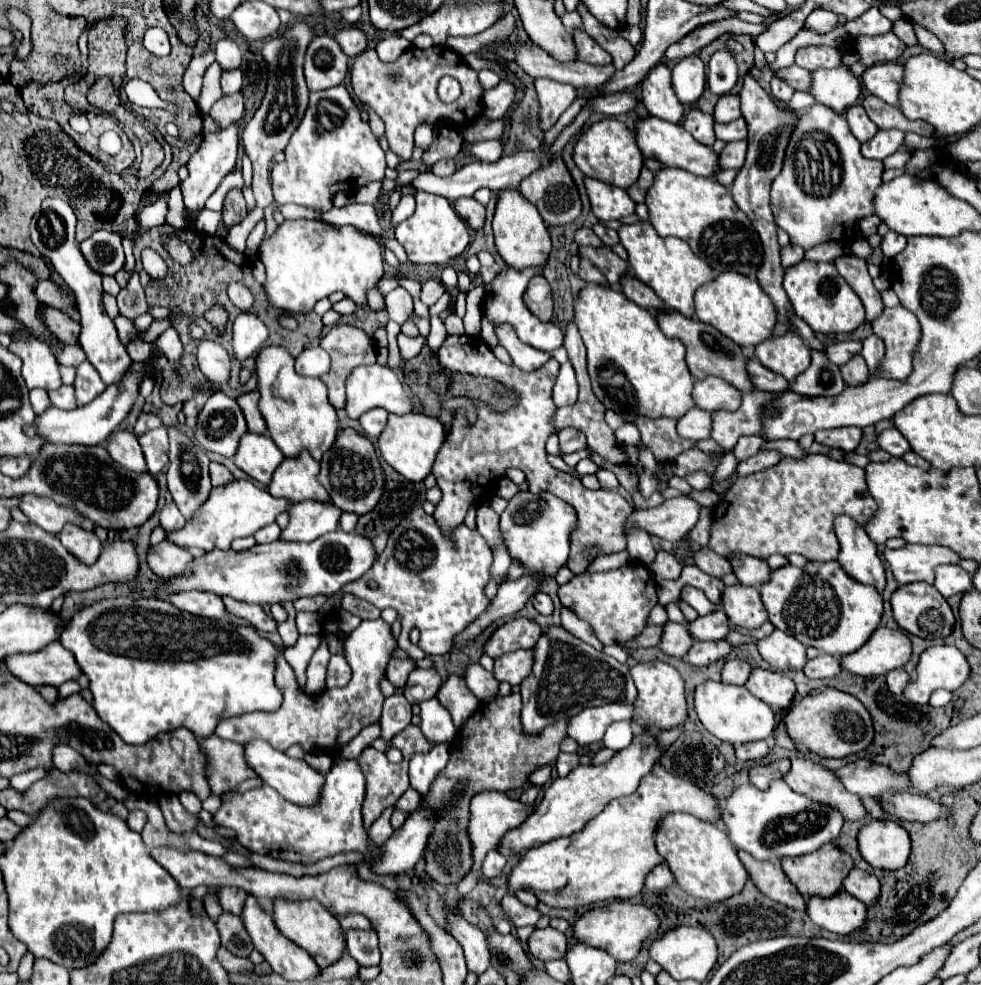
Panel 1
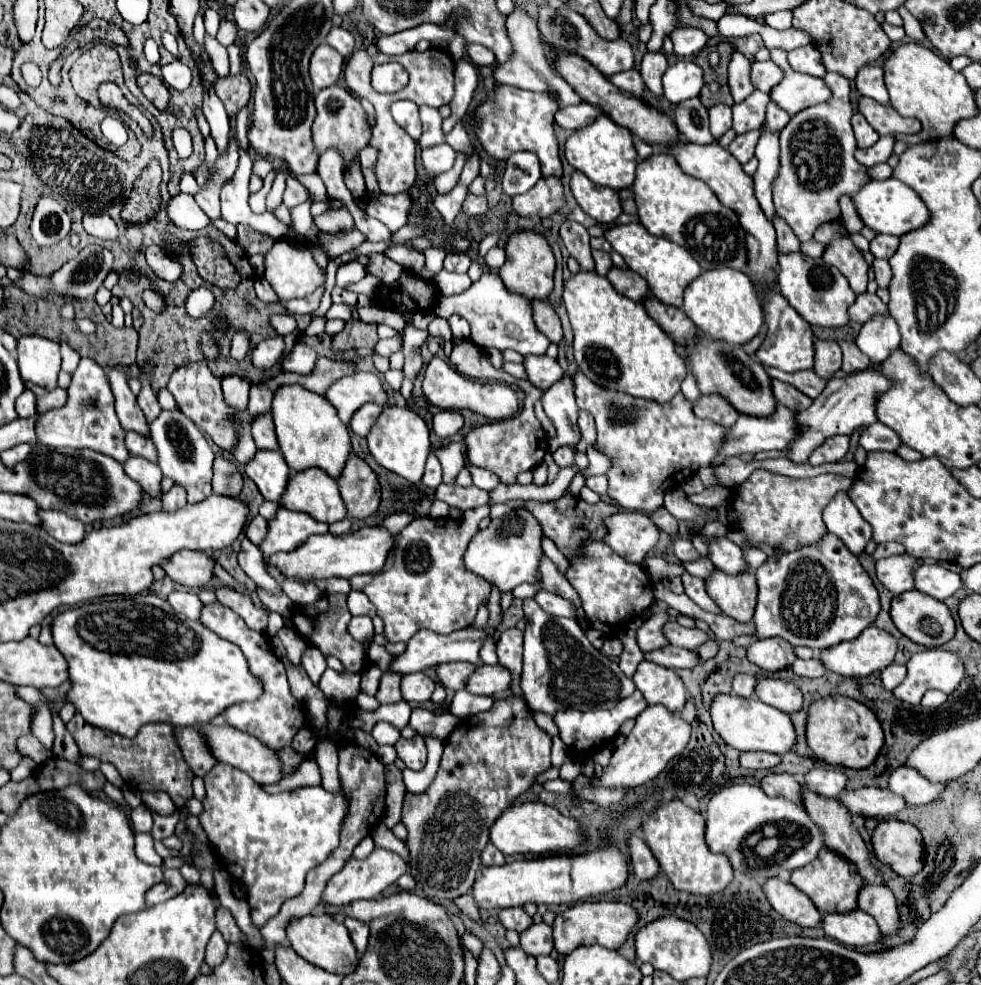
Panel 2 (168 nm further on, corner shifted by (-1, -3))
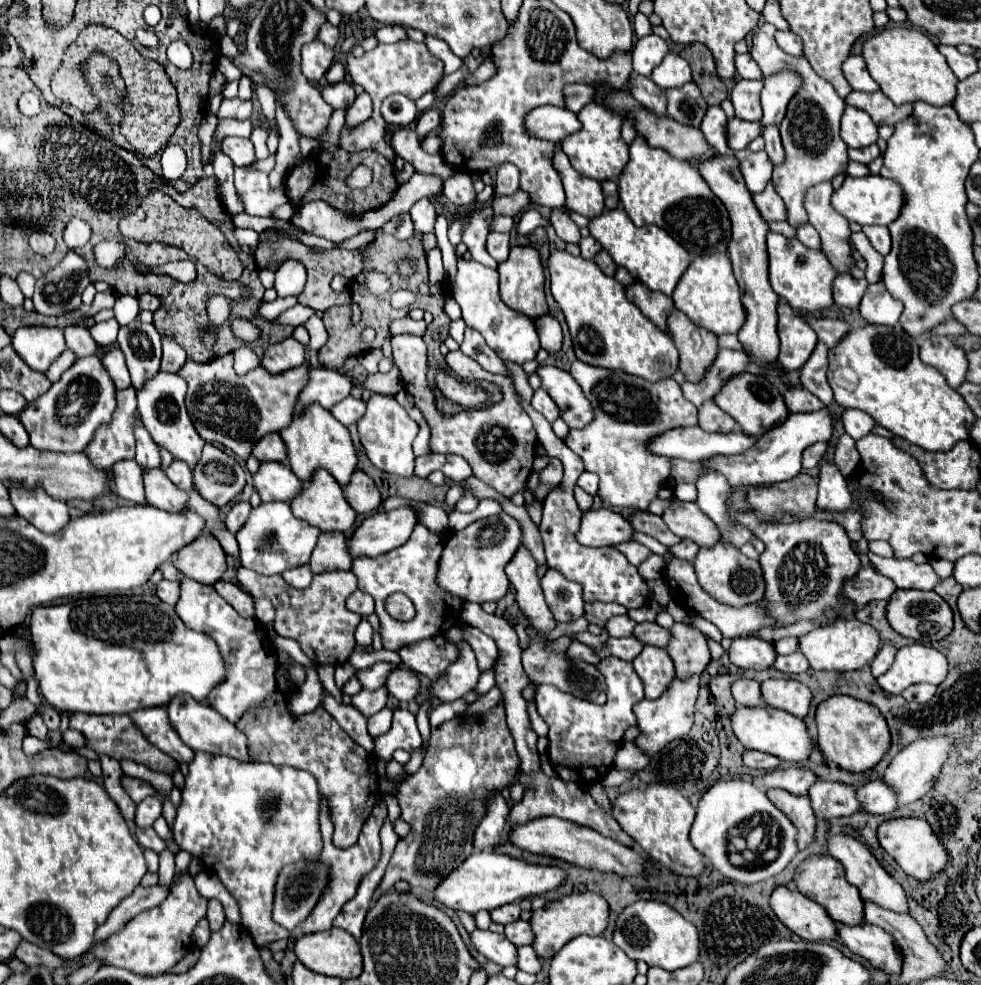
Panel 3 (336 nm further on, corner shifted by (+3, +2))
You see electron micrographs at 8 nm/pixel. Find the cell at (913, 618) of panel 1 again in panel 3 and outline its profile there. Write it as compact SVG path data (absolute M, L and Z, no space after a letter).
M896 590L888 602L886 608L886 618L890 622L890 626L906 636L912 638L920 644L932 644L938 642L942 638L946 638L952 628L954 628L954 614L952 608L946 604L946 600L942 596L938 596L936 592L920 592L920 590Z

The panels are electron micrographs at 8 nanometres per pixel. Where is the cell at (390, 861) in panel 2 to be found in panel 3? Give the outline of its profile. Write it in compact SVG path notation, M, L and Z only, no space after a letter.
M323 798L321 802L321 811L319 814L320 831L323 839L323 850L320 858L324 858L324 862L328 862L328 866L332 866L332 890L328 890L328 894L324 894L324 898L316 904L316 910L312 910L312 914L302 922L300 932L302 934L314 934L314 932L326 932L332 928L332 918L336 918L336 914L340 912L340 908L352 898L352 894L356 894L356 886L360 884L360 878L364 874L368 874L368 870L372 870L372 866L376 866L376 862L380 860L380 828L384 824L387 817L387 807L384 800L380 800L376 804L376 808L372 810L370 818L366 820L364 828L362 828L362 836L360 840L346 848L340 850L336 846L332 846L332 834L334 825L331 820L330 811L326 799Z

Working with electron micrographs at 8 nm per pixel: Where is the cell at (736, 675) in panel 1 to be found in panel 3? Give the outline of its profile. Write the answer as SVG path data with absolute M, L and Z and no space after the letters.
M736 680L732 684L732 696L738 706L766 706L756 680Z

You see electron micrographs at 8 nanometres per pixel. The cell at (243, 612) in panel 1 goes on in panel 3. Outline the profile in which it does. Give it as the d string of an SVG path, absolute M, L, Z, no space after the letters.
M218 580L214 584L216 592L226 598L226 602L244 618L254 618L254 598L238 584L232 584L232 582L224 582L224 580Z

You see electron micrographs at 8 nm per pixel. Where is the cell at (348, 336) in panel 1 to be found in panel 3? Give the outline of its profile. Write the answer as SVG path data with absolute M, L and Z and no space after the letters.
M226 354L204 364L186 360L178 374L188 382L186 408L198 434L206 442L222 444L242 460L248 460L254 442L266 434L284 430L292 422L292 406L296 402L296 394L300 394L308 380L308 366L288 370L288 374L278 374L276 378L260 366L238 376L232 366L232 354Z

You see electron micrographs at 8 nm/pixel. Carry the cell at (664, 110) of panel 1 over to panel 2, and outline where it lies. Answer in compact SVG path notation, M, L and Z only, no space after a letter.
M656 51L656 53L646 53L644 59L642 59L642 79L646 83L646 89L656 97L660 99L664 95L662 91L662 75L666 73L668 69L668 61L666 61L666 55Z

